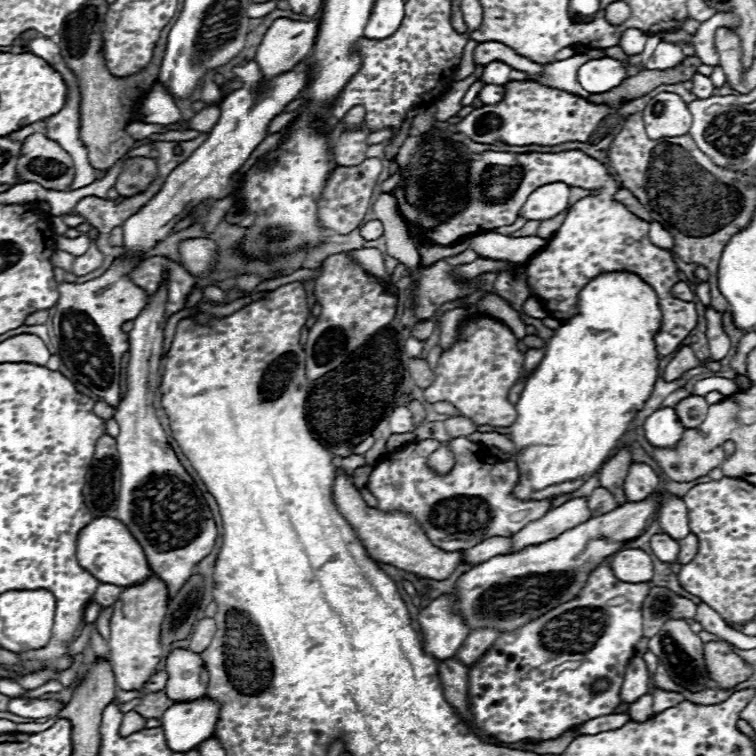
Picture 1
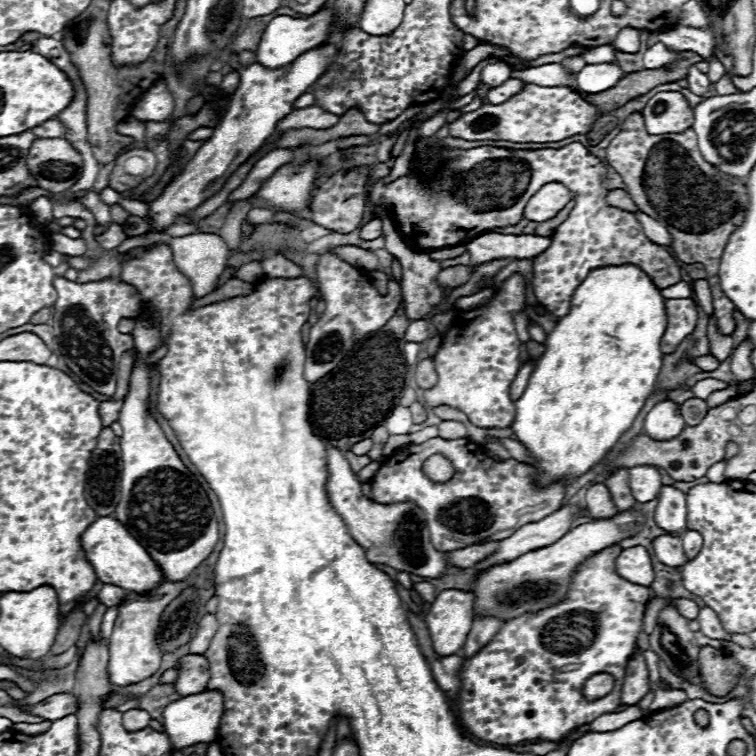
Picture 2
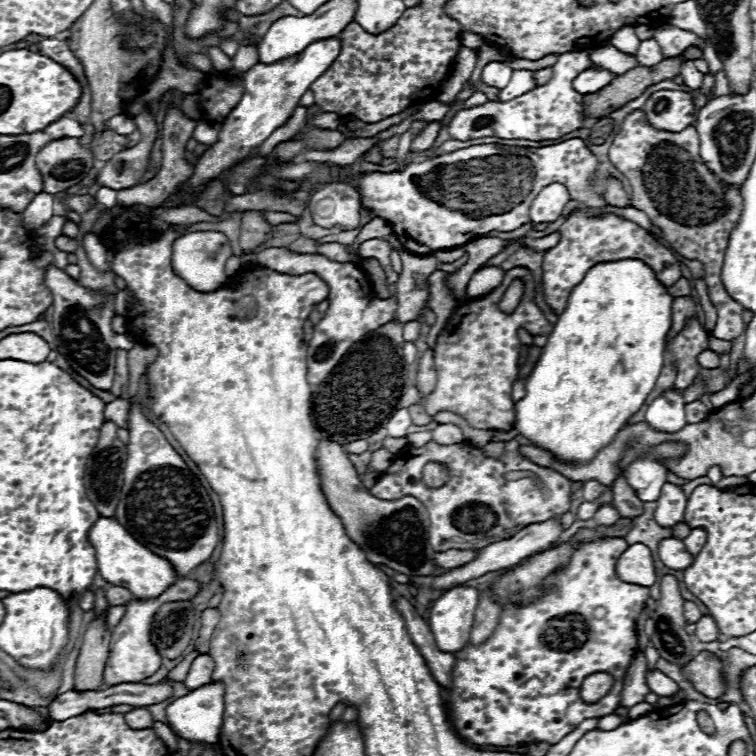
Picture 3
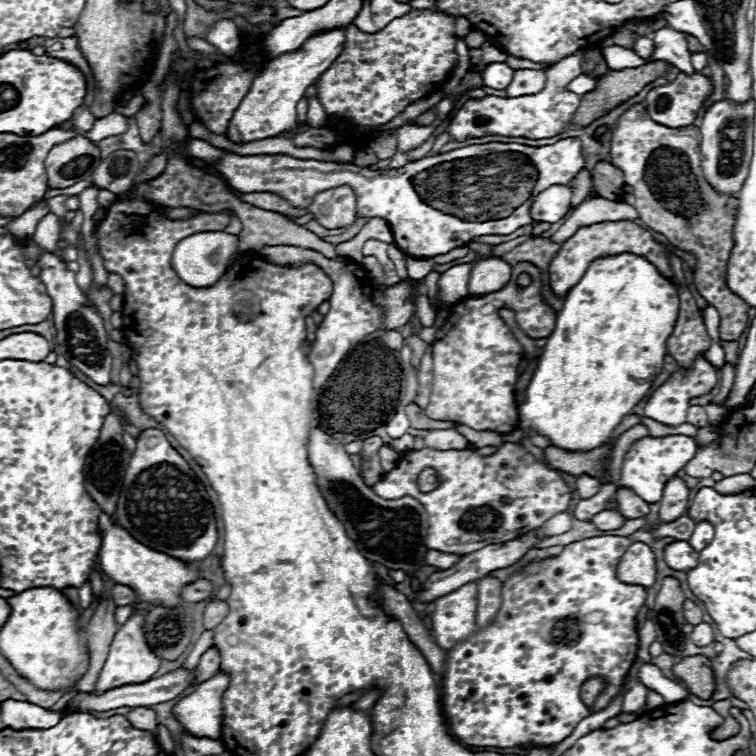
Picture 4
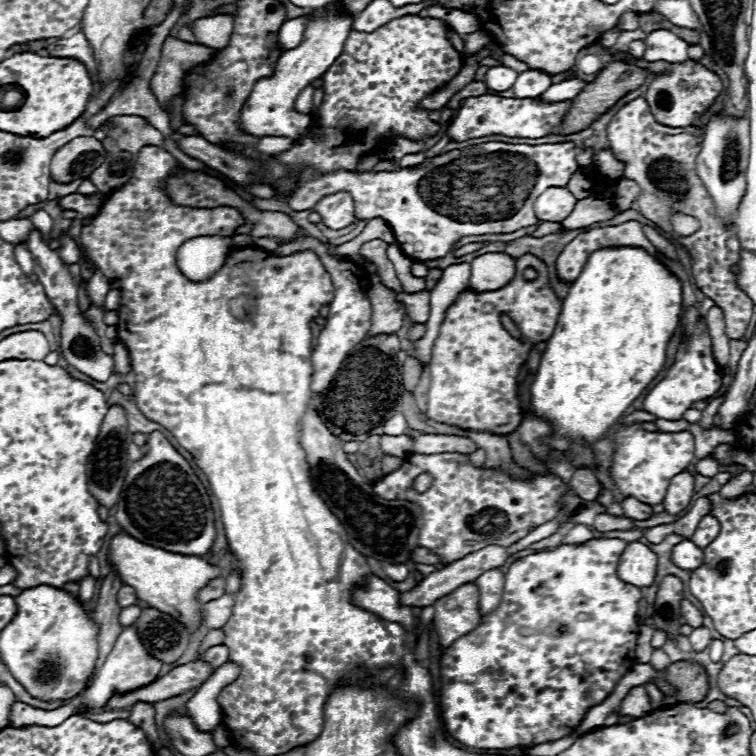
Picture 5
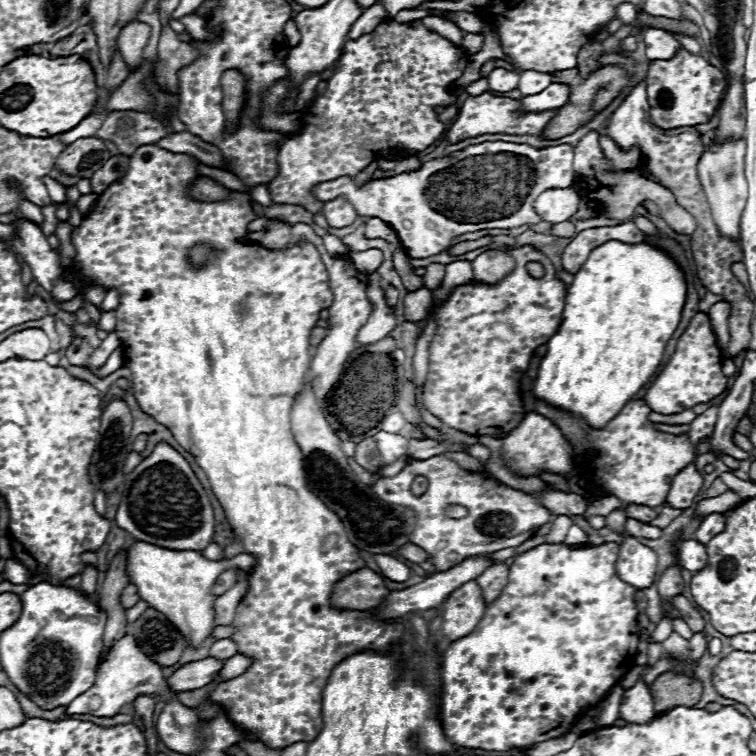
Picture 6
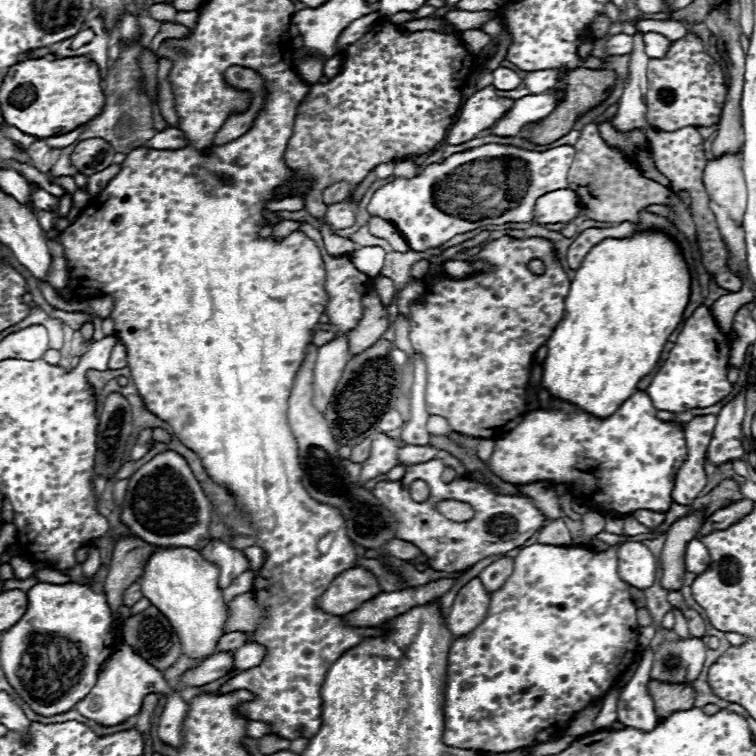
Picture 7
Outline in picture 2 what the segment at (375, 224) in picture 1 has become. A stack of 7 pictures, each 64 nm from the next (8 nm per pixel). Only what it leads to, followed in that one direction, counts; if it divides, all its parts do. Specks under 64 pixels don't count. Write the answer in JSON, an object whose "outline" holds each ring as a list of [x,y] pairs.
{"outline":[[[374,218],[360,228],[360,238],[362,240],[374,240],[378,236],[382,236],[382,220],[380,218]]]}

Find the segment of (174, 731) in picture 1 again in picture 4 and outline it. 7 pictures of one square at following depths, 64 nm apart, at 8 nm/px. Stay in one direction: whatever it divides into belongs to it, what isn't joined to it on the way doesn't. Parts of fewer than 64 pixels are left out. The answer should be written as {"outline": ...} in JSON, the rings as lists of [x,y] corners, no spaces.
{"outline":[[[216,672],[206,682],[198,684],[192,694],[182,698],[174,706],[176,718],[190,734],[220,738],[222,730],[222,706],[220,698],[230,684],[230,674]]]}

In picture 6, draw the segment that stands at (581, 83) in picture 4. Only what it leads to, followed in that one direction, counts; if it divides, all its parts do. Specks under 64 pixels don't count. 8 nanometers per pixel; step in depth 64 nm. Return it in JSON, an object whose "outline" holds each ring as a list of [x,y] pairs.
{"outline":[[[552,84],[540,94],[520,98],[522,112],[536,112],[538,114],[538,112],[544,112],[544,110],[560,108],[564,102],[568,102],[568,96],[570,96],[568,84]]]}

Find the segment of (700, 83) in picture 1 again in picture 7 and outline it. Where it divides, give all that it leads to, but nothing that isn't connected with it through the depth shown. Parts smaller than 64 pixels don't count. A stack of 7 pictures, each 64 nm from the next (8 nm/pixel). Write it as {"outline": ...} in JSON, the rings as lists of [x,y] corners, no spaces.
{"outline":[[[656,32],[644,34],[644,52],[648,58],[662,58],[668,52],[670,44],[672,42],[668,38],[664,38],[662,34],[656,34]]]}

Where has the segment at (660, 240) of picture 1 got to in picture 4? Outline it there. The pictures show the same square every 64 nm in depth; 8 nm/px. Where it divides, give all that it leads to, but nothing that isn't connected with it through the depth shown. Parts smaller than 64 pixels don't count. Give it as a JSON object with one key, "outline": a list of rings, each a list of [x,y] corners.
{"outline":[[[594,196],[590,200],[584,200],[578,204],[572,214],[562,222],[562,226],[554,232],[554,242],[564,242],[570,238],[580,226],[590,226],[598,222],[616,222],[616,220],[634,220],[638,212],[624,202],[612,202],[600,196]]]}

